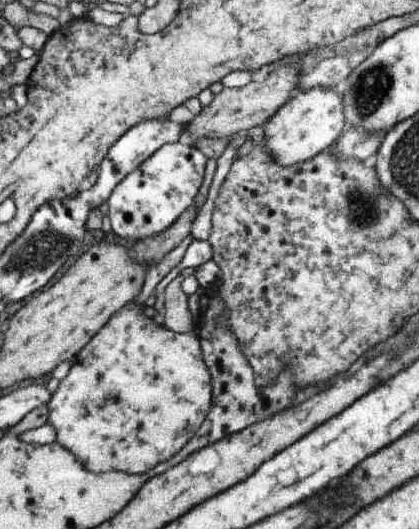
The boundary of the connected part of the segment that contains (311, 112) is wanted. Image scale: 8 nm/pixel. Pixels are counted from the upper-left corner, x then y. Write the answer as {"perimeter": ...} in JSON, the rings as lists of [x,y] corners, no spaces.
{"perimeter":[[[315,87],[308,91],[297,91],[277,112],[263,124],[265,148],[279,165],[288,167],[312,159],[315,155],[327,150],[346,130],[342,95],[338,96],[334,89]]]}

